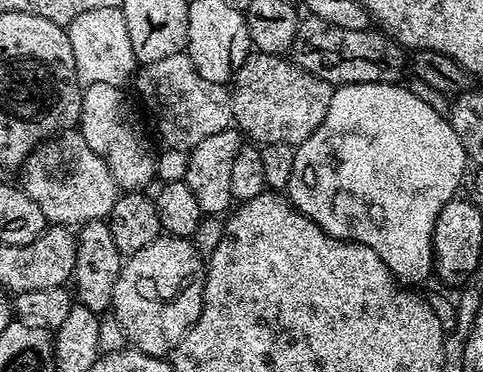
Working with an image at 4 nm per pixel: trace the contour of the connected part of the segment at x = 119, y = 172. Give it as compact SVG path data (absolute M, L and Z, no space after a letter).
M101 83L84 87L78 130L82 137L86 137L86 145L104 159L117 188L144 189L148 182L153 182L156 174L156 155L150 148L144 147L144 131L135 113L128 108L124 93L121 88Z

